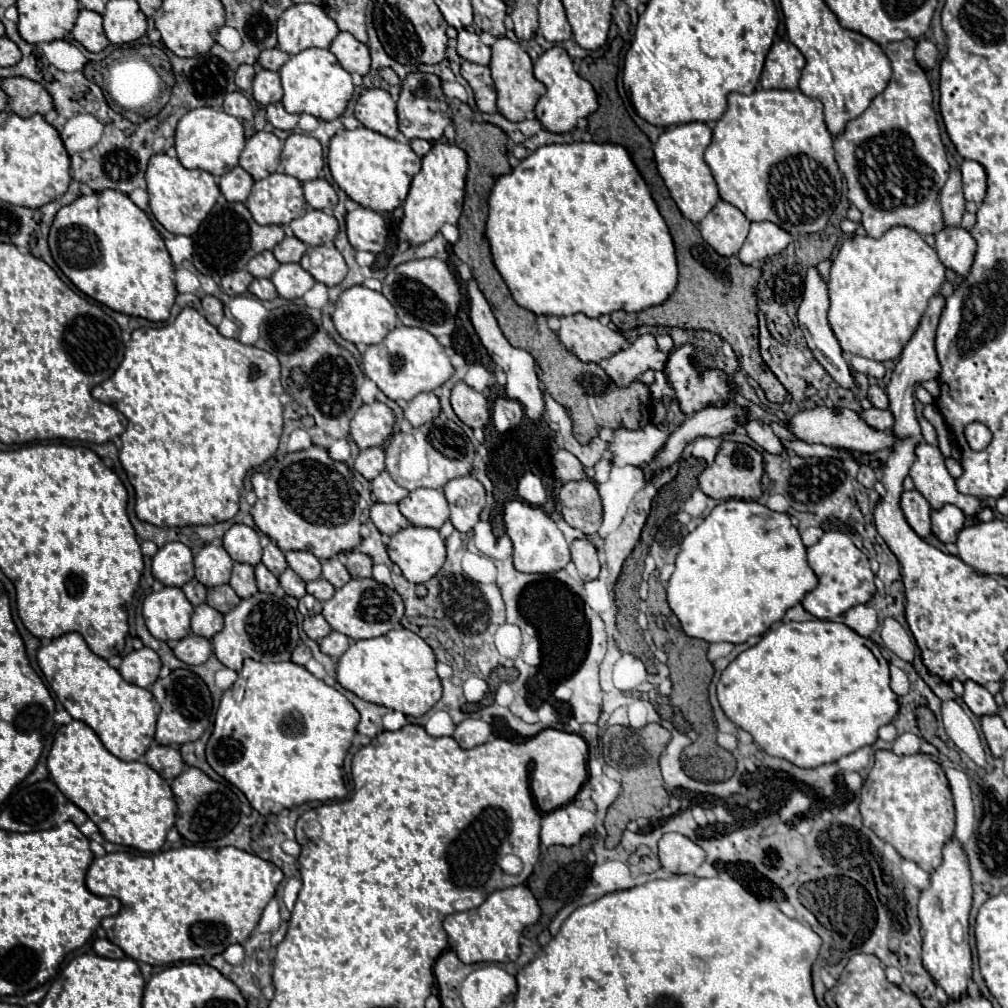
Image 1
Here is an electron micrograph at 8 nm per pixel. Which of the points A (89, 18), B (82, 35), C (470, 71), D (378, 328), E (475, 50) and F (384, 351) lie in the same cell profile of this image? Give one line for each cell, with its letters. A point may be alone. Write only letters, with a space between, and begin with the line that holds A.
A B
C
D
E
F

